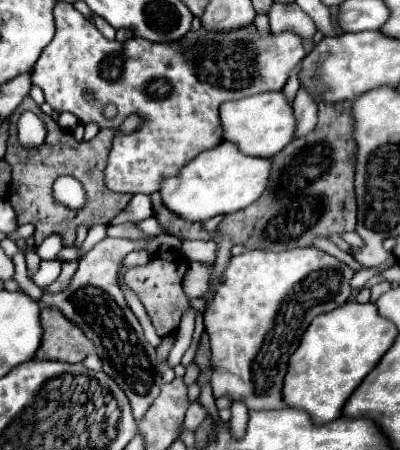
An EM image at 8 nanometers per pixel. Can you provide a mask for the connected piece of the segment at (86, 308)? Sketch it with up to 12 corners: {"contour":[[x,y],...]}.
{"contour":[[104,238],[66,290],[42,290],[92,340],[136,420],[160,394],[164,366],[116,282],[128,252],[178,250]]}

